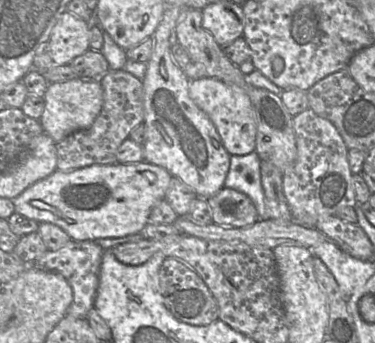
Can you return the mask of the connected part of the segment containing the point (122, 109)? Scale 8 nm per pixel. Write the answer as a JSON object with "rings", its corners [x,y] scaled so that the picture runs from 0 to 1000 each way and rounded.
{"rings":[[[291,204],[264,230],[275,257],[275,309],[248,356],[229,373],[200,382],[149,417],[152,493],[189,499],[243,481],[296,481],[312,475],[312,437],[323,417],[344,402],[347,385],[384,353],[381,248],[357,219],[325,204]]]}

